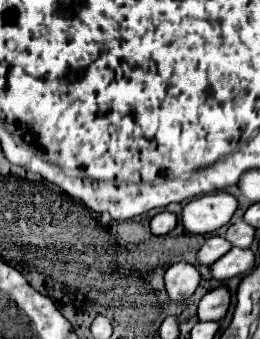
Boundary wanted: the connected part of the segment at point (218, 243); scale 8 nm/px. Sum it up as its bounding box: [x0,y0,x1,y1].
[199,236,233,266]

